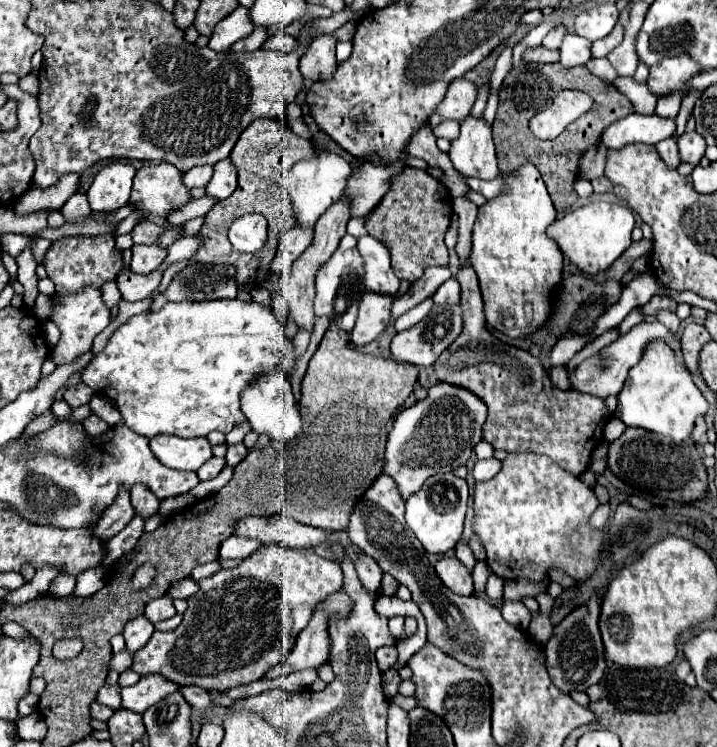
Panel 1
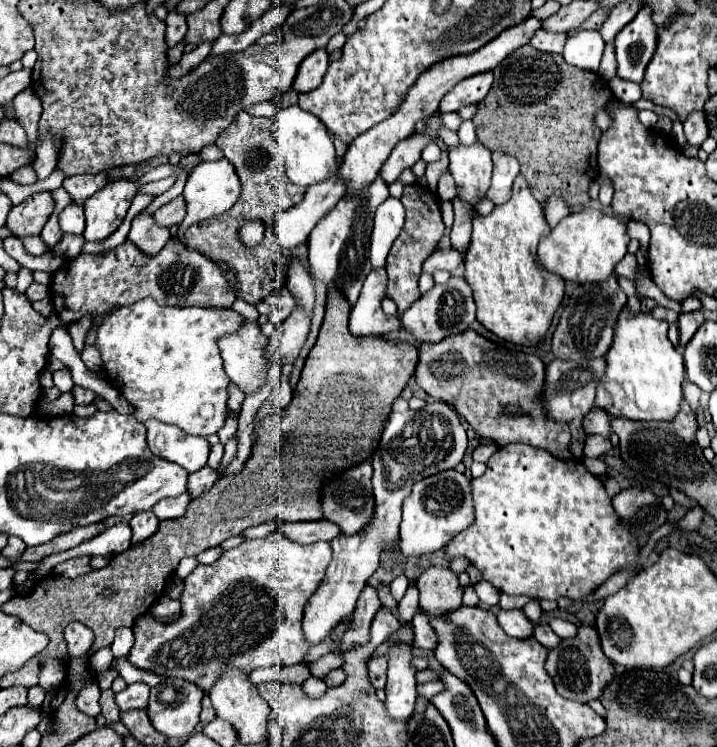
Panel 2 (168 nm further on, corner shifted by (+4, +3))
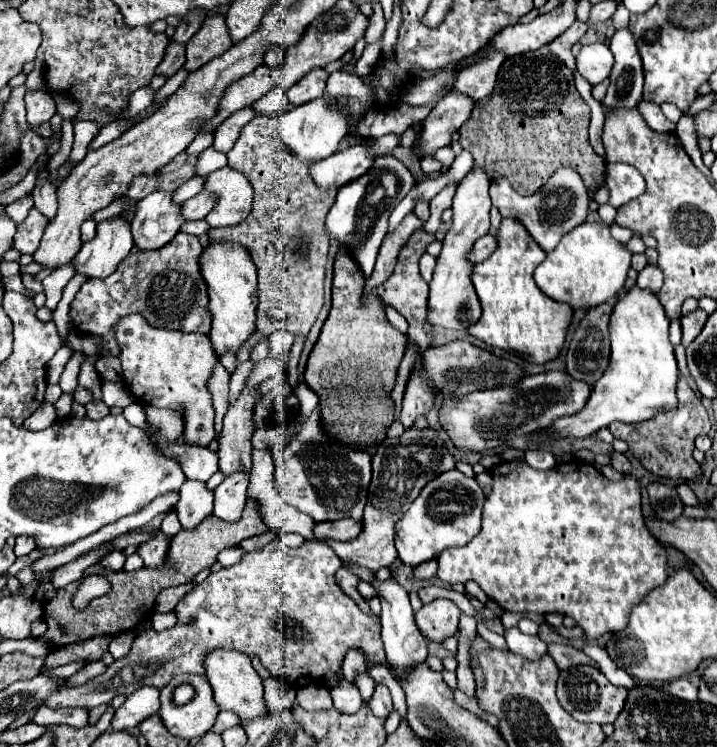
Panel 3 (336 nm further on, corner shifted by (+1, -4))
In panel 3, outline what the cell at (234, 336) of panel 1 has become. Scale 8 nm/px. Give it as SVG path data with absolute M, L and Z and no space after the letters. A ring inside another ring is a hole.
M130 315L116 325L116 341L122 349L122 379L128 393L146 405L182 409L186 423L184 441L208 445L214 439L214 407L206 379L216 363L210 339L196 333L154 329L144 323L142 315Z

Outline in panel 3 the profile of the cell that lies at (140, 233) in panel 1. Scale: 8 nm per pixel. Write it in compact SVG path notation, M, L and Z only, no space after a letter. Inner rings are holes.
M202 191L202 193L198 193L192 199L188 199L182 205L182 215L184 215L186 221L190 221L190 219L204 219L212 211L212 207L216 205L216 201L218 201L216 193Z

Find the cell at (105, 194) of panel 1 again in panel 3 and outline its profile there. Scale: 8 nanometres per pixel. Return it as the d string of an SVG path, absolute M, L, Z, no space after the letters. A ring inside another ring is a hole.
M122 217L102 221L96 227L96 237L84 243L72 259L74 271L88 279L106 279L116 271L120 261L126 259L132 247L130 225L124 223Z

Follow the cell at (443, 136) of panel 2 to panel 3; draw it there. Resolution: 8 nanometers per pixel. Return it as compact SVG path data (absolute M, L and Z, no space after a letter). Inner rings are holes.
M442 147L442 149L438 149L438 151L434 153L434 157L442 163L444 169L448 169L448 167L454 163L454 157L456 157L456 155L454 155L454 151L452 151L450 147Z

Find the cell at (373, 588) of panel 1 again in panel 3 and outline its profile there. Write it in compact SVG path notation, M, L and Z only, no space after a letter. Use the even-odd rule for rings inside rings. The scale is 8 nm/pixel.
M356 649L348 651L348 655L344 659L344 665L342 665L344 679L350 681L350 683L354 683L354 679L360 673L364 673L364 671L366 671L366 659L364 659L364 655L360 655L360 651L356 651Z

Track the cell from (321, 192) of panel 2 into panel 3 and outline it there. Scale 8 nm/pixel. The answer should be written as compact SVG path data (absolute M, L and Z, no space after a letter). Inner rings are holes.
M360 143L348 149L336 151L324 161L316 161L310 167L310 175L316 181L316 185L324 189L342 187L344 183L364 175L372 167L372 163L374 163L374 157L370 149L364 143Z

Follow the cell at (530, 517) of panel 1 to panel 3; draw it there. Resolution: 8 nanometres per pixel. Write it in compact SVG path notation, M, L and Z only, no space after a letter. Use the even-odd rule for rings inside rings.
M580 459L556 465L550 471L536 471L524 461L506 461L506 463L500 463L498 467L494 467L490 473L494 477L494 483L492 483L492 493L486 497L486 503L484 503L482 529L464 547L446 549L440 553L440 557L438 557L438 579L440 581L444 581L448 585L476 581L482 587L482 591L504 611L538 613L538 615L548 615L548 613L568 615L584 630L583 639L586 643L589 642L589 639L596 641L602 635L612 635L626 629L628 615L630 615L632 607L636 607L636 603L640 603L644 599L644 595L648 595L652 589L666 583L666 579L668 579L666 549L656 539L652 539L650 531L644 527L644 517L642 517L642 509L640 509L640 483L634 475L626 475L622 481L614 483L614 481L606 479L594 465L584 463Z

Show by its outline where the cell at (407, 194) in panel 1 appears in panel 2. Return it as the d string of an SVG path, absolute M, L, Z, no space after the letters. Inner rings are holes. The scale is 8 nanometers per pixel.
M409 184L403 188L403 206L407 212L405 218L405 226L399 234L399 238L393 242L393 248L389 252L387 258L387 274L389 274L389 288L387 288L387 296L395 300L399 312L405 312L405 308L409 308L417 298L419 298L419 288L417 288L417 280L421 276L421 264L427 256L433 254L435 246L439 244L445 224L441 218L441 206L439 206L439 198L435 192L427 190L423 192L421 186Z

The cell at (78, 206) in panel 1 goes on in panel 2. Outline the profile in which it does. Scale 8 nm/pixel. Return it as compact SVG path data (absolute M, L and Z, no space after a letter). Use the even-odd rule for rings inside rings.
M69 202L61 214L59 214L59 224L63 232L69 234L83 234L85 228L85 216L83 216L83 206L77 202Z

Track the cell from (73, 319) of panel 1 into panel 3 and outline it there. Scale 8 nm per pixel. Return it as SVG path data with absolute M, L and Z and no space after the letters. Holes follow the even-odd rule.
M62 395L58 399L56 407L56 419L66 419L70 415L70 405L72 405L72 395Z

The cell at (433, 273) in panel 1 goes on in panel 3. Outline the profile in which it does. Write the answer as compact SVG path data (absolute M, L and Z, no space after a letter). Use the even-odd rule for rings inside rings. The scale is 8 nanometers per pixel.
M488 233L488 235L484 235L484 237L480 237L480 239L476 241L470 259L472 259L474 263L482 263L482 261L486 261L486 259L496 251L496 247L498 247L496 235L494 235L494 233Z

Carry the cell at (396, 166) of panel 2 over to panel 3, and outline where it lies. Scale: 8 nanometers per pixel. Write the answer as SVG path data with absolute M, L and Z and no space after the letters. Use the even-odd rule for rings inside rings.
M458 91L446 93L444 99L430 111L430 115L422 121L422 135L420 135L420 149L424 153L434 153L440 147L450 143L450 135L468 121L474 109L474 101L468 95Z

